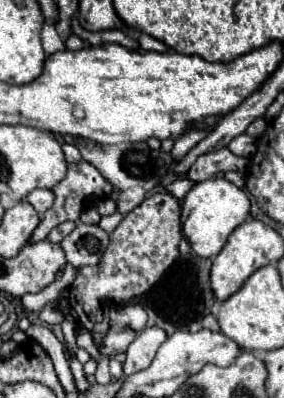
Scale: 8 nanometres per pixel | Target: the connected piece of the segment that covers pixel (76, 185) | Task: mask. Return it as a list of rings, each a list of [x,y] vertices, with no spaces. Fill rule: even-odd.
[[[79,161],[79,163],[69,165],[67,175],[53,187],[53,193],[55,193],[55,203],[51,209],[43,213],[37,229],[29,237],[29,245],[47,239],[51,229],[61,225],[63,221],[79,221],[79,215],[85,209],[85,199],[89,195],[93,195],[95,199],[105,199],[105,197],[111,197],[111,193],[117,193],[117,189],[113,189],[113,185],[109,185],[109,181],[105,181],[105,177],[101,177],[101,173],[89,161]]]

